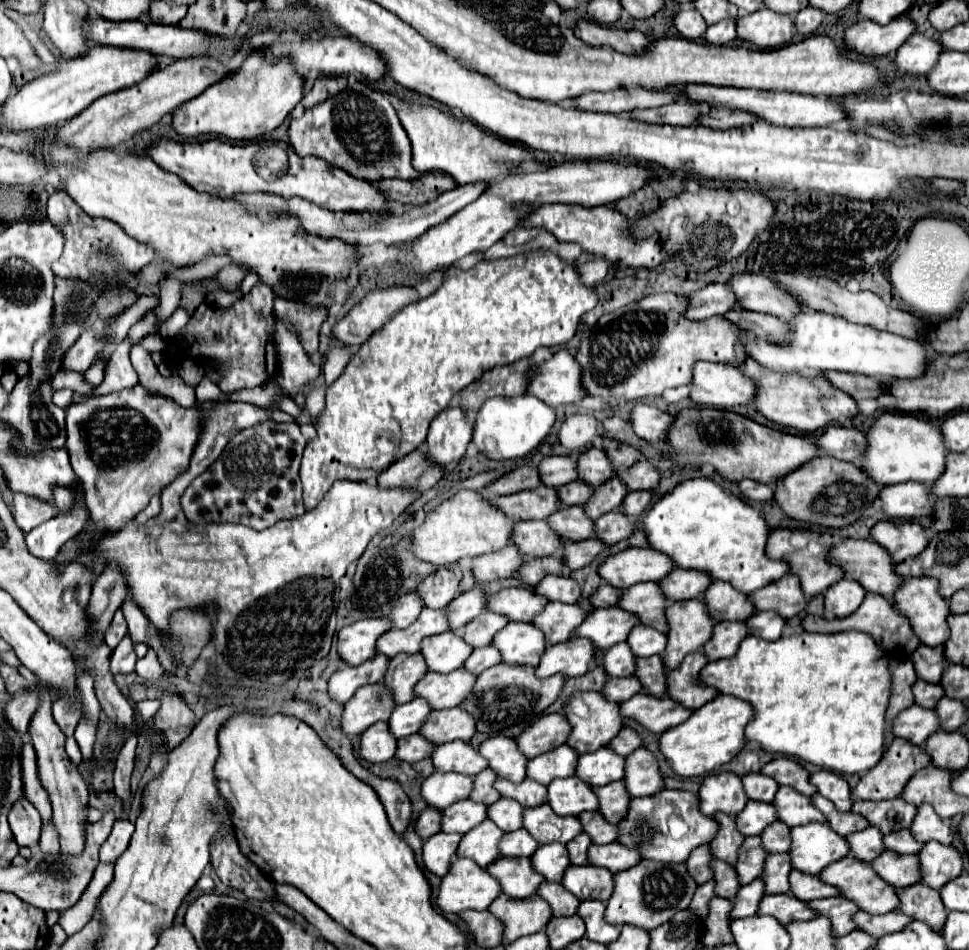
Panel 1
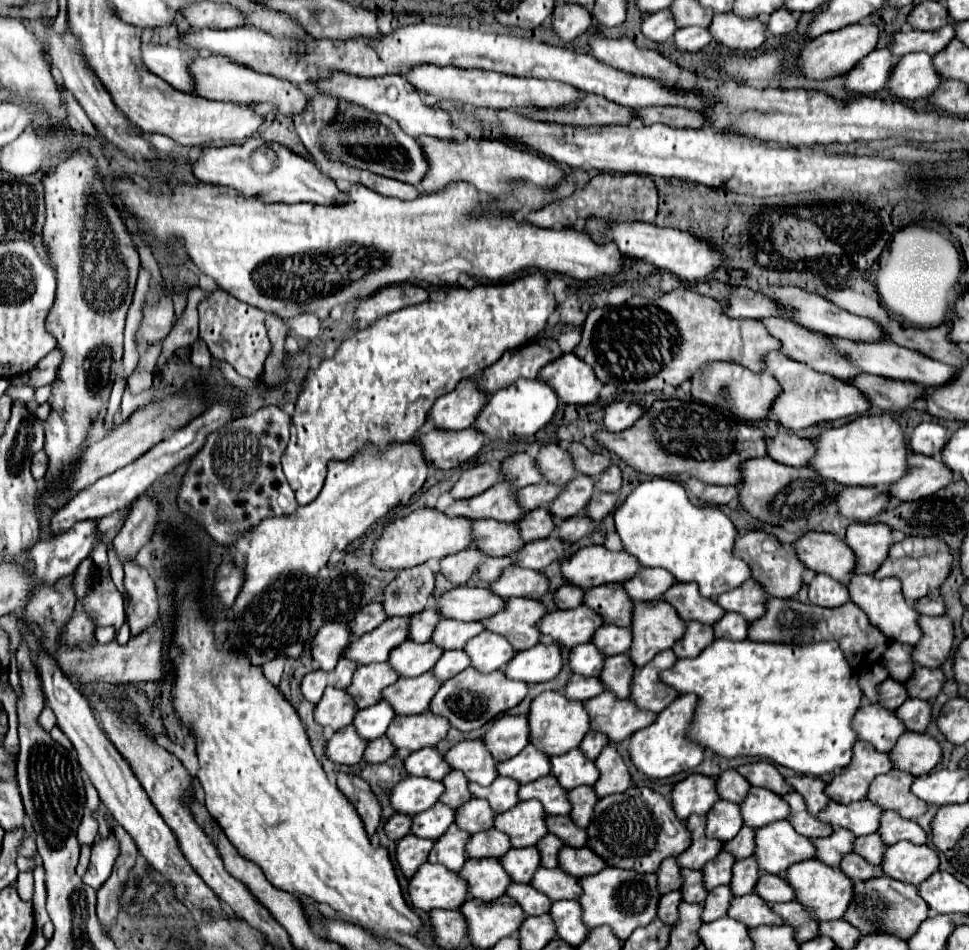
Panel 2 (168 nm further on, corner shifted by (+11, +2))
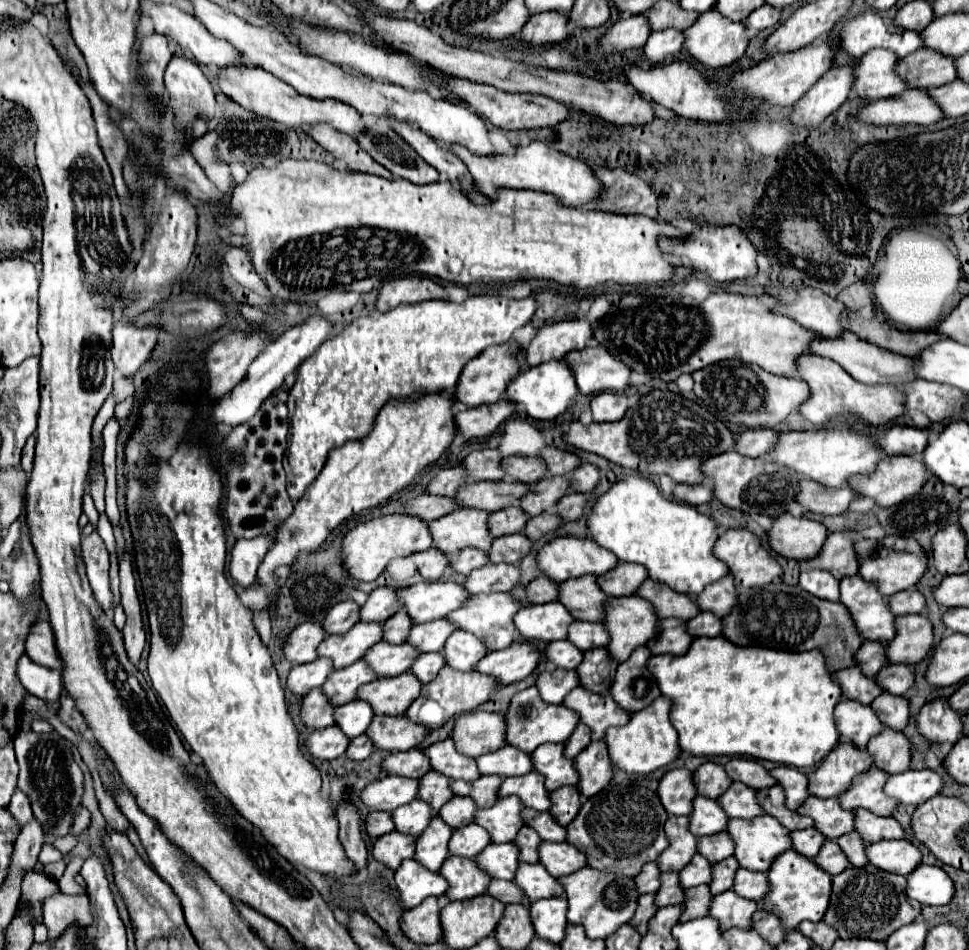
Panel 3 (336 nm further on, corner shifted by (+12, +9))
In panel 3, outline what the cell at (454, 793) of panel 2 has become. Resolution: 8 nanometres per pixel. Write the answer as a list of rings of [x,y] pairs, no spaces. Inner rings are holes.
[[[429,771],[429,773],[425,773],[423,779],[419,779],[417,797],[421,797],[421,801],[431,805],[433,815],[437,815],[439,809],[453,797],[449,783],[451,783],[451,779],[443,777],[441,773],[435,773],[435,771]]]

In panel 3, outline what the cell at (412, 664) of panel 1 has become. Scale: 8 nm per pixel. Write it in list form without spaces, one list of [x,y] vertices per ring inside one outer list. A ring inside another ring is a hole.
[[[355,661],[355,665],[349,665],[347,669],[331,671],[323,685],[323,693],[331,705],[339,707],[353,701],[357,689],[373,679],[375,675],[371,673],[371,669],[367,669],[363,661]]]

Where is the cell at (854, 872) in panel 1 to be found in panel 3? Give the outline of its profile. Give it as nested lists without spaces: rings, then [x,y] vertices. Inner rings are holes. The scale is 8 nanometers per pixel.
[[[793,849],[783,851],[771,863],[767,871],[767,879],[769,879],[769,891],[761,899],[759,909],[765,909],[775,917],[779,917],[785,929],[797,929],[797,925],[805,919],[807,921],[823,919],[831,895],[831,875],[823,873],[823,869],[817,869],[817,865],[811,859],[799,857],[799,853],[795,853]]]

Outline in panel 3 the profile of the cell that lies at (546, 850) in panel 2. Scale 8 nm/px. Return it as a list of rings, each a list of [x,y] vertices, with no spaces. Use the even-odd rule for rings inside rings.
[[[521,827],[513,843],[519,847],[519,861],[521,863],[537,863],[537,847],[539,847],[539,835],[531,827]]]

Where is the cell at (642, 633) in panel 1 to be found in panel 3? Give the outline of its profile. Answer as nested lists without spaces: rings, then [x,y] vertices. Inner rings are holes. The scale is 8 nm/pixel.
[[[573,621],[567,629],[567,641],[571,641],[581,651],[587,651],[591,647],[605,647],[607,645],[607,631],[603,629],[601,623]]]

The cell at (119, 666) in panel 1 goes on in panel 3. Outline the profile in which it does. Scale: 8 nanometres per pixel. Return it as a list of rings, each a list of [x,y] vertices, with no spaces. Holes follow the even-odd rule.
[[[91,533],[81,539],[83,547],[83,559],[87,567],[87,577],[91,581],[91,589],[95,593],[95,599],[101,607],[113,605],[113,593],[109,585],[109,551],[99,537],[99,533]]]

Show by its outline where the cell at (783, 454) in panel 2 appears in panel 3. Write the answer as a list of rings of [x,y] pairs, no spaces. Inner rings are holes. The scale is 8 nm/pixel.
[[[747,429],[735,439],[733,451],[745,455],[745,457],[759,457],[767,455],[771,445],[775,445],[777,433],[771,429]]]

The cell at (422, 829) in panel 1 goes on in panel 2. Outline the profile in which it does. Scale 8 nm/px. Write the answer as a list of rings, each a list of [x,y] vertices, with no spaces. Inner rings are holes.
[[[394,814],[386,822],[384,830],[386,830],[388,838],[392,838],[392,840],[398,842],[398,840],[402,840],[404,836],[408,836],[412,832],[412,816],[408,816],[408,814]]]

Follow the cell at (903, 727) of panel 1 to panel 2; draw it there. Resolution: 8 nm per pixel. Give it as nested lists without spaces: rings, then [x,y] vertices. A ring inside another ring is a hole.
[[[868,704],[856,712],[856,720],[852,722],[856,728],[858,740],[868,740],[870,744],[876,744],[880,752],[890,752],[898,738],[906,732],[904,722],[888,708],[880,704]]]

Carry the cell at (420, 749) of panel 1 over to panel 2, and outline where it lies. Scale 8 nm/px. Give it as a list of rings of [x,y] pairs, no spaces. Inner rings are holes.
[[[380,736],[380,738],[372,740],[372,742],[368,742],[368,748],[364,752],[364,758],[368,762],[372,762],[372,764],[382,764],[388,758],[392,758],[394,752],[396,752],[396,748],[390,742],[390,738],[388,736]]]

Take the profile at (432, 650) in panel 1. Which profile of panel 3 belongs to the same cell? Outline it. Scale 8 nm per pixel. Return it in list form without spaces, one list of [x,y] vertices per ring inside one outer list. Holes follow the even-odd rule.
[[[379,641],[371,649],[367,649],[363,661],[377,677],[395,677],[405,673],[417,655],[419,651],[411,649],[411,645],[389,645],[385,641]]]

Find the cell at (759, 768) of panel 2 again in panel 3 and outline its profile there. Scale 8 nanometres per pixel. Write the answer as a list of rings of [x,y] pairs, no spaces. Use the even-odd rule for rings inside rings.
[[[735,757],[725,765],[727,775],[731,777],[731,781],[741,781],[747,787],[759,791],[759,789],[767,789],[771,785],[775,785],[777,781],[753,759],[745,759],[745,757]]]

